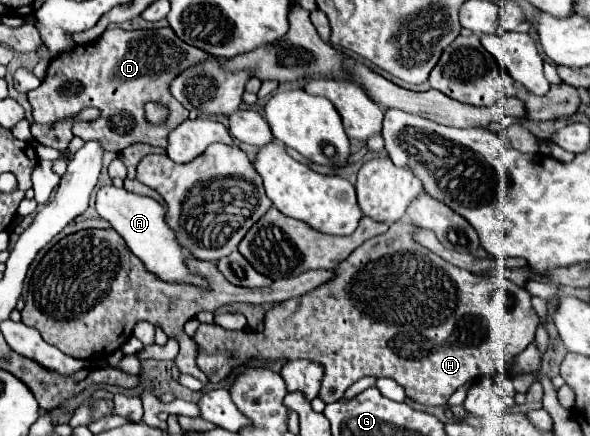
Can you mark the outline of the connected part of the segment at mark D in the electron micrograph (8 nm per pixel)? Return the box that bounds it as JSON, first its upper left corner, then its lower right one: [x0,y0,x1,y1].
[27,26,207,152]

